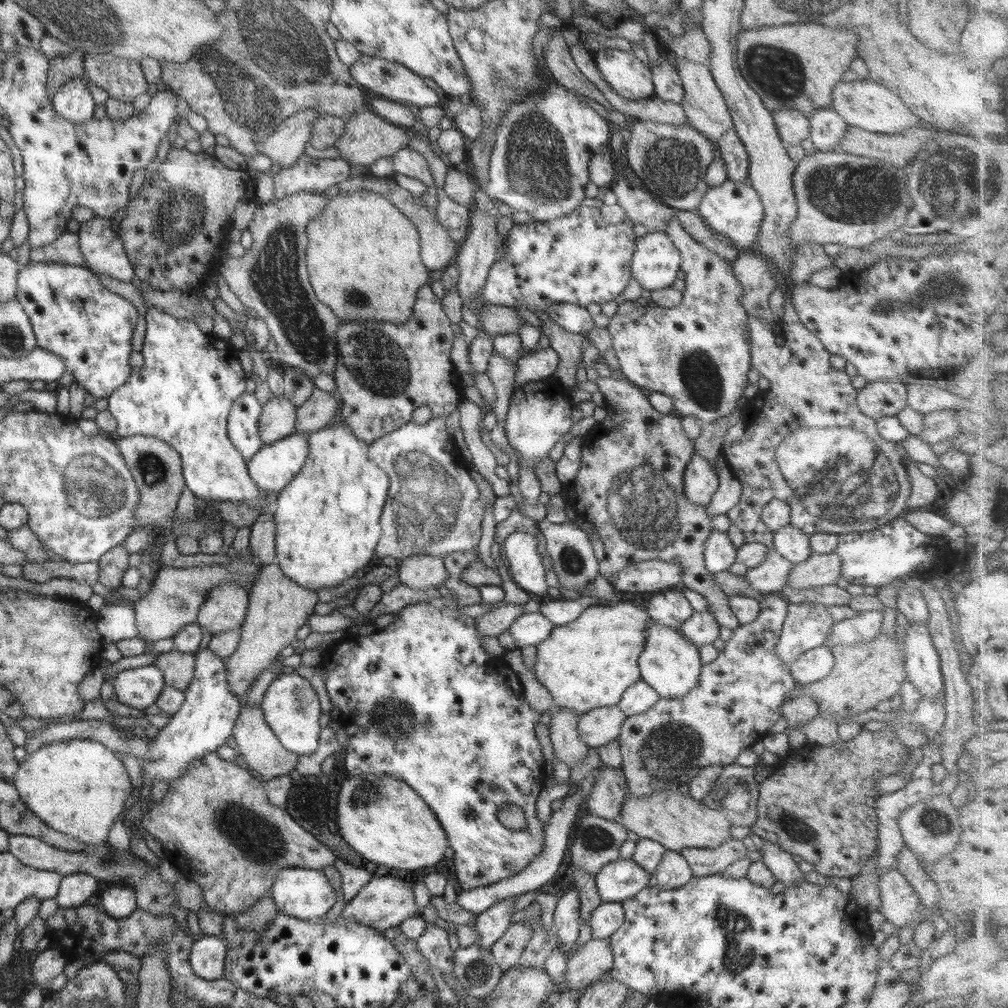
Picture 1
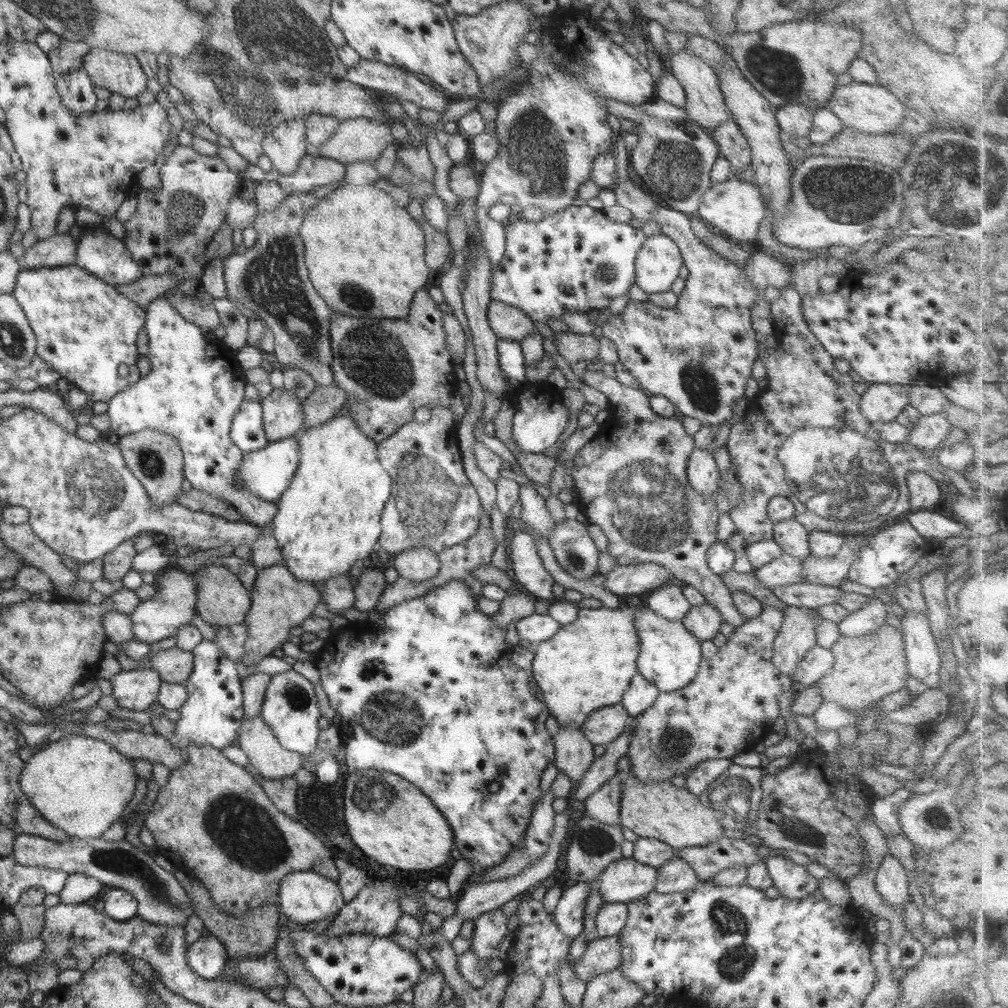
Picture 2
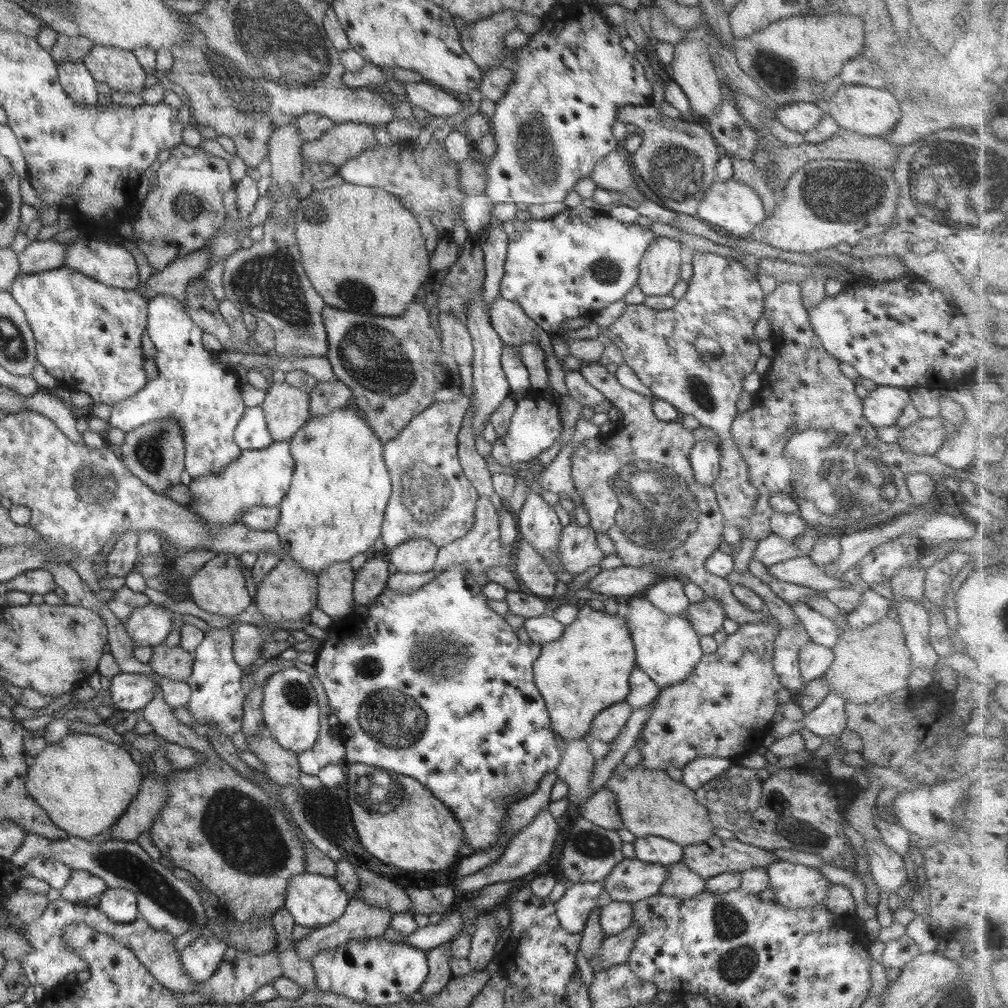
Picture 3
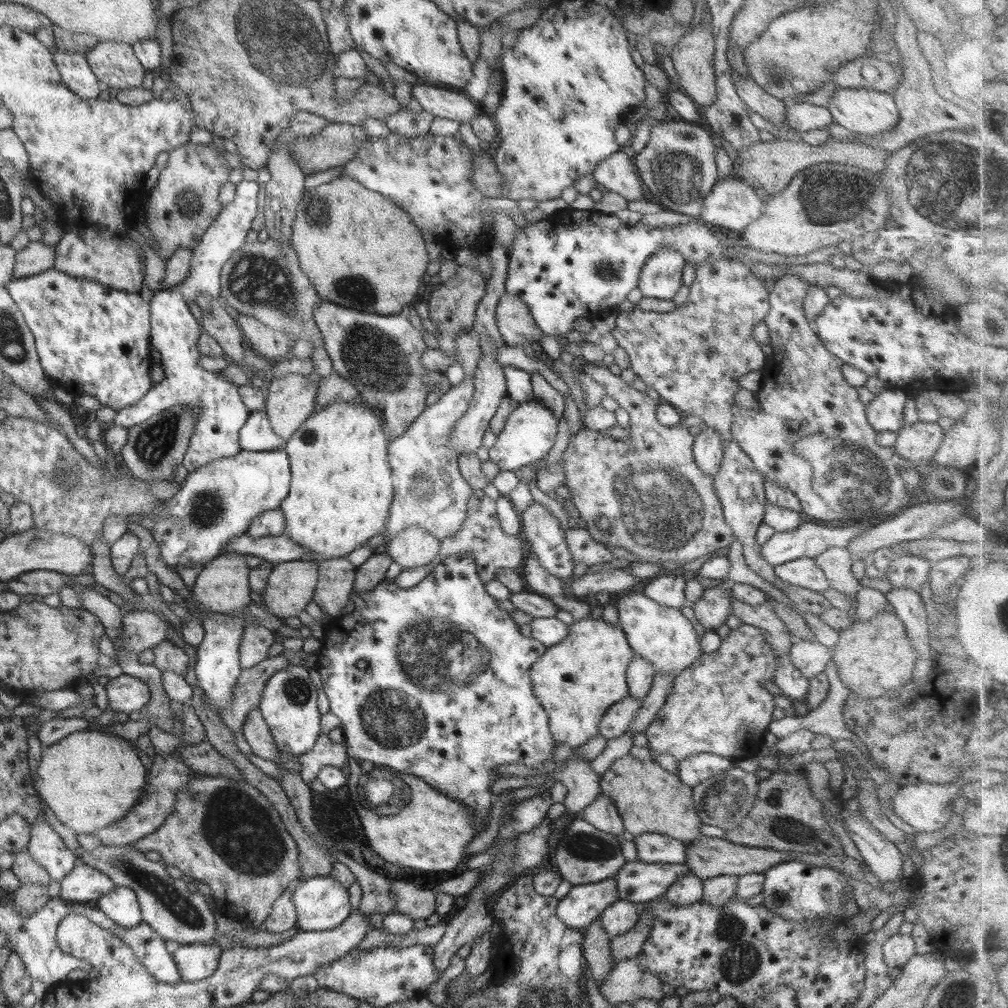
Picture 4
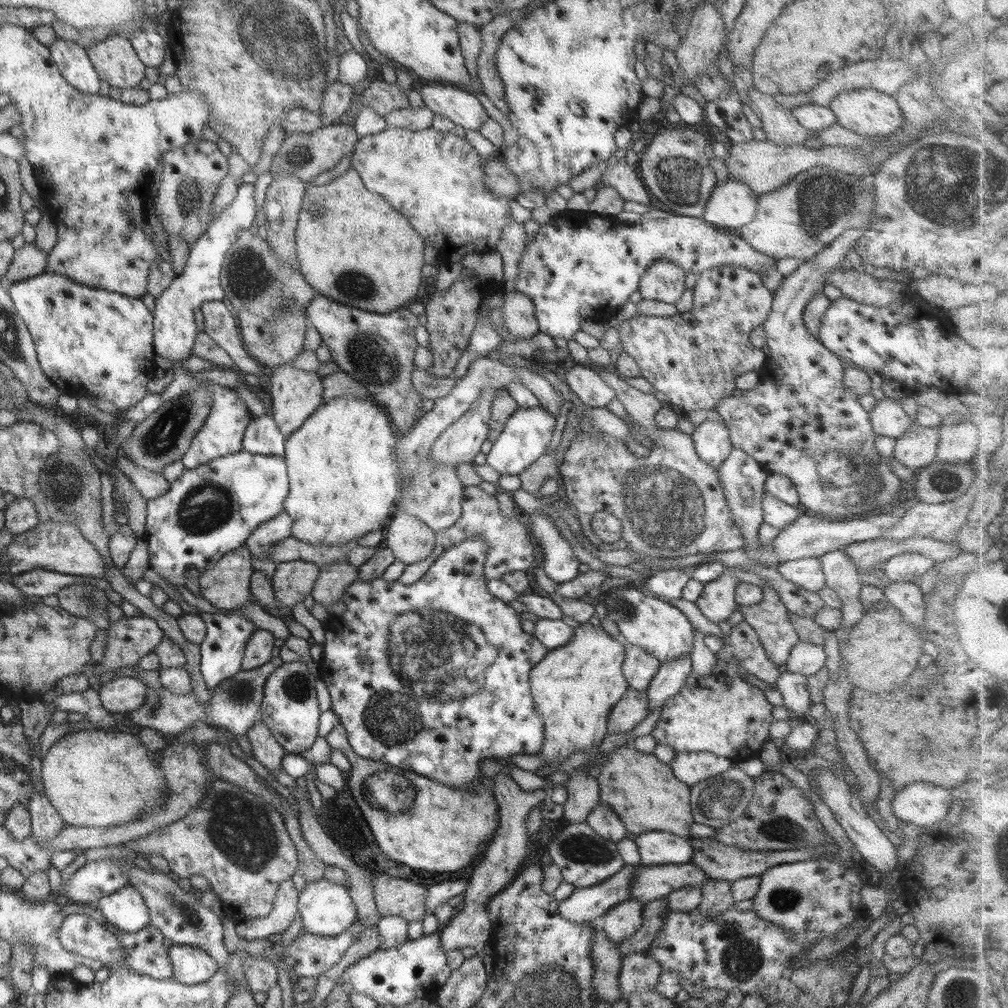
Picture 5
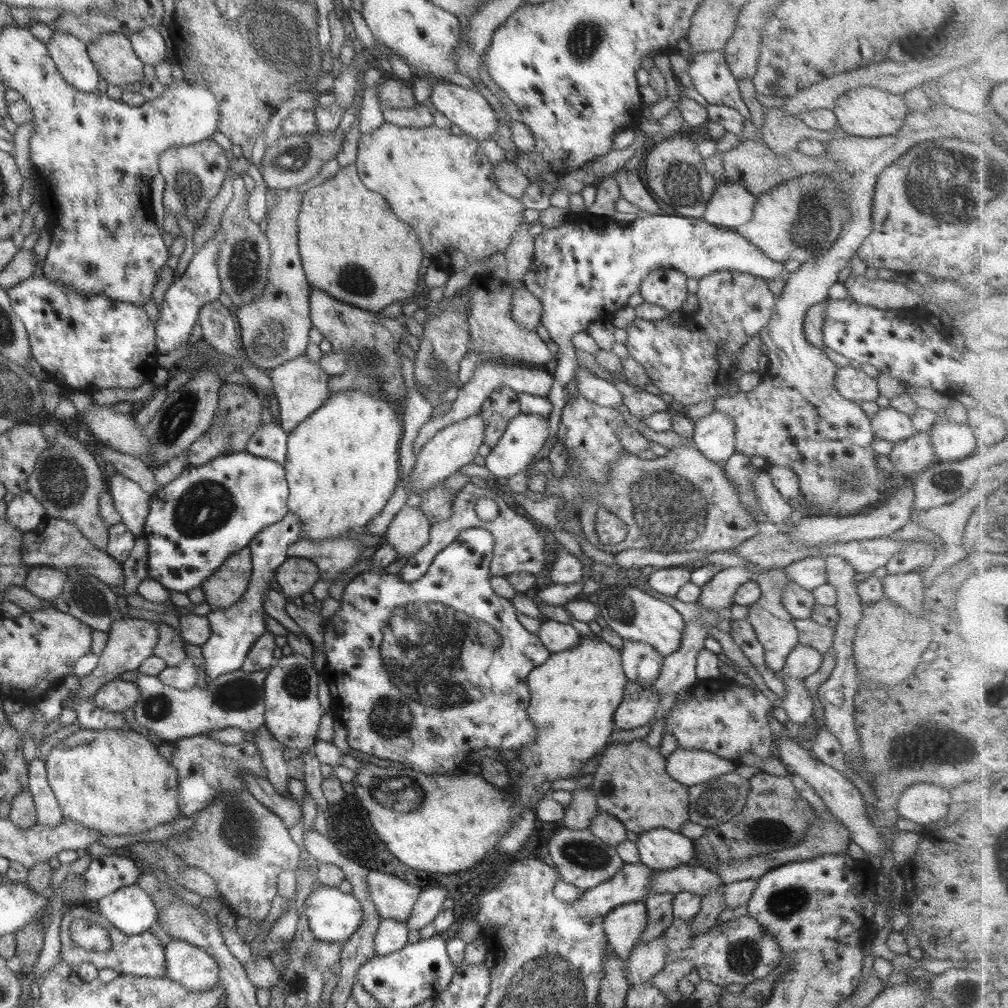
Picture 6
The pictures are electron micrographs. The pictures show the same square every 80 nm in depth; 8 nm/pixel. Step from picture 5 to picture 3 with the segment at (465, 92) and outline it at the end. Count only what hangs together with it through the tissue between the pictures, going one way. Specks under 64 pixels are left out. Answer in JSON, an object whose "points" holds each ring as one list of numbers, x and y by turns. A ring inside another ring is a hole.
{"points":[[405,82,404,92,413,105,427,110,436,119,446,119,460,112,464,106,453,95,430,83]]}

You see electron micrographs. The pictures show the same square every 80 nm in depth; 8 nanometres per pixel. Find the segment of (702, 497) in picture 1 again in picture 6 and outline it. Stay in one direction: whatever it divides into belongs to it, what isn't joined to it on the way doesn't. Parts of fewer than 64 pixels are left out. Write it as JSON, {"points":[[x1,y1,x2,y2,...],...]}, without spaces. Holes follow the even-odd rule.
{"points":[[711,413,694,421,695,448,698,449,708,460,715,463,727,461,734,453,736,425,731,416,725,413]]}

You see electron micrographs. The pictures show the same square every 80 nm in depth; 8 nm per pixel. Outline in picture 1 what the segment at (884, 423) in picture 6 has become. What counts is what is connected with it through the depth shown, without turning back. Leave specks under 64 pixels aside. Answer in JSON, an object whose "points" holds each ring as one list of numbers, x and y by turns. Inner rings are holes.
{"points":[[900,381,867,382,856,398,861,413,877,420,884,416,897,416,907,408,907,386]]}

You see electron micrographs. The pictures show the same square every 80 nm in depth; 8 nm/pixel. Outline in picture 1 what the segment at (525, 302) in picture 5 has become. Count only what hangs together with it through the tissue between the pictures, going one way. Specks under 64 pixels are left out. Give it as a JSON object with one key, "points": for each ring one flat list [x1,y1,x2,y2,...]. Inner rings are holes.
{"points":[[485,304,479,310,479,322,488,334,493,336,516,333,523,323,520,315,511,307,500,304]]}

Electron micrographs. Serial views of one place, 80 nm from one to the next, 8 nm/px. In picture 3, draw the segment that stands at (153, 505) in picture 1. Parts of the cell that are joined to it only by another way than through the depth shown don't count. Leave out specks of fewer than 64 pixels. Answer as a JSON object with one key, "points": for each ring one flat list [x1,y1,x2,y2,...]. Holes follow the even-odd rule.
{"points":[[162,418,126,433,124,444,120,446,120,456,125,465,154,493,164,496,164,490,180,483,180,475,185,469,185,443,176,418]]}

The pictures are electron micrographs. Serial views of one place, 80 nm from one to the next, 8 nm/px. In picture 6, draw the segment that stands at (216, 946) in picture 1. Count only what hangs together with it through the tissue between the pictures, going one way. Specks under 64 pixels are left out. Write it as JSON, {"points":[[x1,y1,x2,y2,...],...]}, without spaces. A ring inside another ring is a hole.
{"points":[[173,938,165,947,166,978,182,988,204,994,220,985,217,960,185,940]]}

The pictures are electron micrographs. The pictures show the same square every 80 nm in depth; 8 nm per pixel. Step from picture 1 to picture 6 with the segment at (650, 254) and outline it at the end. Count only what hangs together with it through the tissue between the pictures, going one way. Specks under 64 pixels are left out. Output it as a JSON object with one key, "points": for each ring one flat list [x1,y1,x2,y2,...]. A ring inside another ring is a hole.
{"points":[[659,268,650,272,640,283,639,291,646,302,664,307,670,312,681,311,686,302,687,276,673,268]]}

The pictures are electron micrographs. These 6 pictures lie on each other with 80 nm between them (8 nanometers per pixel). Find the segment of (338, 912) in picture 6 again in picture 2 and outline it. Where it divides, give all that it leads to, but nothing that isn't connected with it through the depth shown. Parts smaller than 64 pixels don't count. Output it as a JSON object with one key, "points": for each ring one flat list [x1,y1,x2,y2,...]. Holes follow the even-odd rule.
{"points":[[312,869,304,872,290,872,282,878,278,890,278,906,281,915,291,922,301,925,335,917,345,906,342,892,337,882,314,872]]}

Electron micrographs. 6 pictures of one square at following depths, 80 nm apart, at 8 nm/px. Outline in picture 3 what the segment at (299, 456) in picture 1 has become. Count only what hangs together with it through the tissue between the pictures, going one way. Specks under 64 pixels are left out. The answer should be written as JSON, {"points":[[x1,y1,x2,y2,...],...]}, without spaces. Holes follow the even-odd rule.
{"points":[[290,441,275,442,259,451,241,451,240,456,222,472,192,478,188,486,190,503,184,507,196,513,217,531,226,525,241,522,241,516,250,506,279,507,291,487,295,460]]}

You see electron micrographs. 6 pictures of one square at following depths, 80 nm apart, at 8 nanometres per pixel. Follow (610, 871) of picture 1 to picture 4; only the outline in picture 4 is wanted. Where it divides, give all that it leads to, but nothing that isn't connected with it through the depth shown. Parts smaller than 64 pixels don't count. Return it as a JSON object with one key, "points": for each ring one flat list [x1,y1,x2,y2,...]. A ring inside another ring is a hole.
{"points":[[626,862,613,878,621,900,636,905,652,902,662,897,678,878,692,874,686,864,646,864]]}

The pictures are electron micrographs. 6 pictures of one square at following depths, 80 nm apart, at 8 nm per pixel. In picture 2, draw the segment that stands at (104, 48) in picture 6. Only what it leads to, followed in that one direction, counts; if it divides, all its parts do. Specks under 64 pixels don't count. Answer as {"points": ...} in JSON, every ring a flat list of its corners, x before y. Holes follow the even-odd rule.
{"points":[[88,49,83,69,98,86,124,98,135,98,146,90,146,73,136,55]]}

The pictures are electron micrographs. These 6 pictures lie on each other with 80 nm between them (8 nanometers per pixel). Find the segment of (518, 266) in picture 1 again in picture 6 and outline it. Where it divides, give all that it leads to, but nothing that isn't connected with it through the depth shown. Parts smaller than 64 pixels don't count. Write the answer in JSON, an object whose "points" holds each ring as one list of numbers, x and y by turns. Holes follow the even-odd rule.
{"points":[[570,212,565,223,556,228,543,229,534,237,533,259,523,277,523,286,541,300,542,326,546,328,552,340,560,346,559,353,556,354,551,366,554,382,548,394,548,400,553,406,548,420,550,437,558,434,562,408,566,405,565,387,574,378,574,372,579,367,574,345,571,344,572,336,586,330,592,321,609,321,619,309,627,306,628,298,639,291,640,283,650,272,659,268,673,268,675,271,683,272,687,278,697,280,723,270,750,273,764,280,772,280,778,276,786,280,789,275,783,263,768,258,755,244,746,240,735,229,717,227,702,218,660,214,637,217,631,223,623,224,599,215]]}

